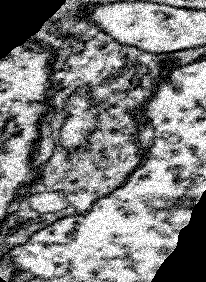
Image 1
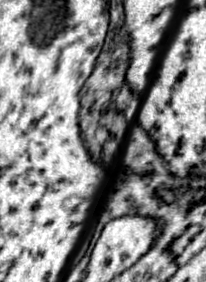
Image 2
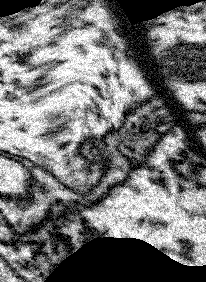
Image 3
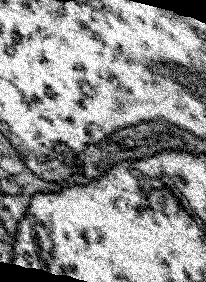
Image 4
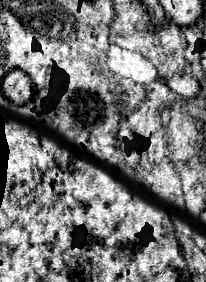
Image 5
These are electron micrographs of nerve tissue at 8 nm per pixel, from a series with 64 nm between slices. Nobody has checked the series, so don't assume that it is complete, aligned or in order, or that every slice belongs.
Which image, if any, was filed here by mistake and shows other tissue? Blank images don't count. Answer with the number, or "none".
5

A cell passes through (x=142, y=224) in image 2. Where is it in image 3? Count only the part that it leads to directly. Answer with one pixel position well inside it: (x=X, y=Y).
(x=5, y=175)

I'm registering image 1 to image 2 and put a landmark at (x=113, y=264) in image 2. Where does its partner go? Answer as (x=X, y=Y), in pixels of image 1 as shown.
(x=179, y=20)

